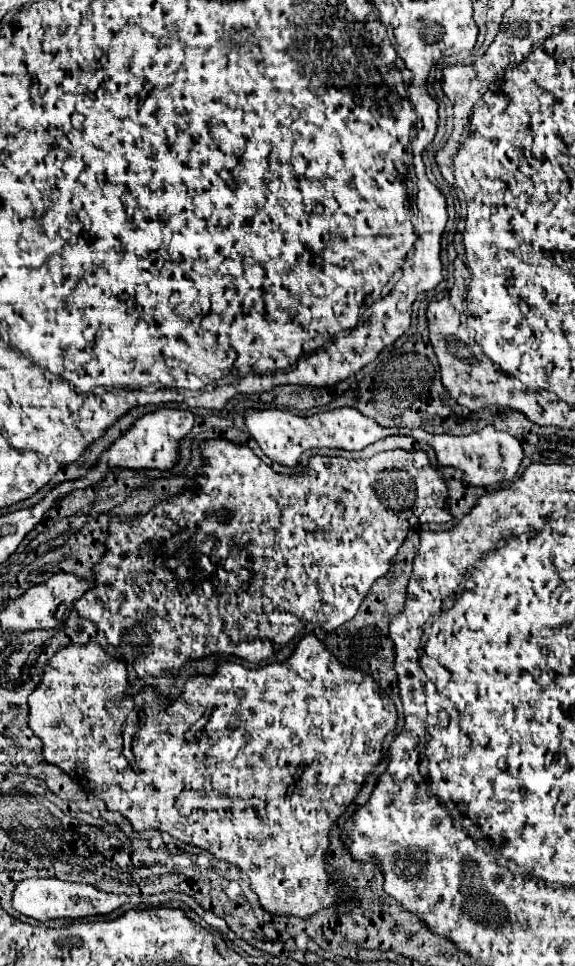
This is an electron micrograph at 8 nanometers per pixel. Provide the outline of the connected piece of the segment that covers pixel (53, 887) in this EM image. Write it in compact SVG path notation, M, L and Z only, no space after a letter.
M29 878L21 881L13 891L13 907L37 921L49 919L83 919L93 915L109 915L117 907L117 895L103 893L89 883L65 883L56 878Z

